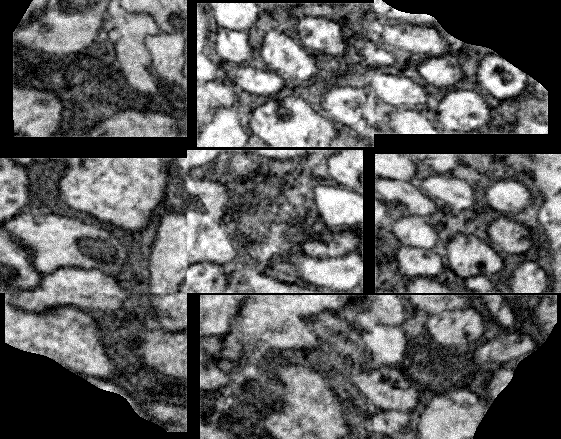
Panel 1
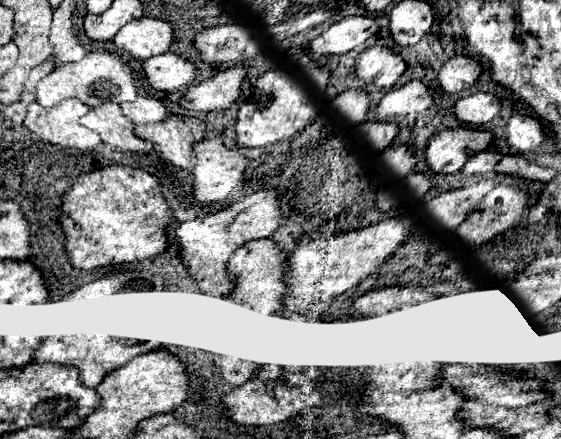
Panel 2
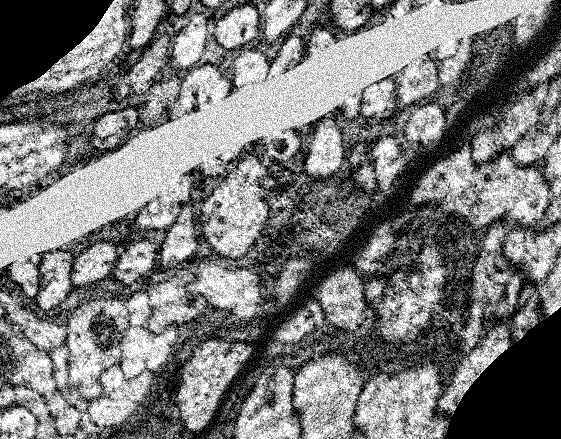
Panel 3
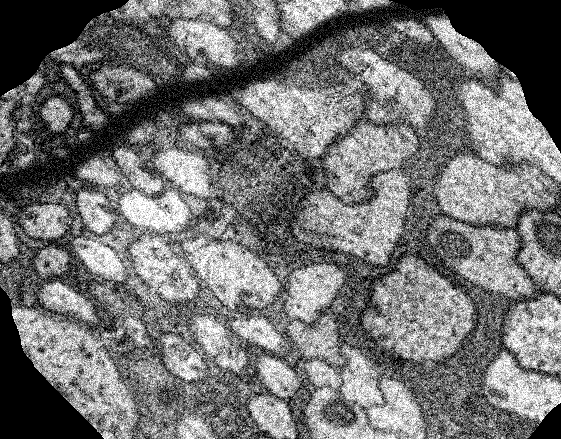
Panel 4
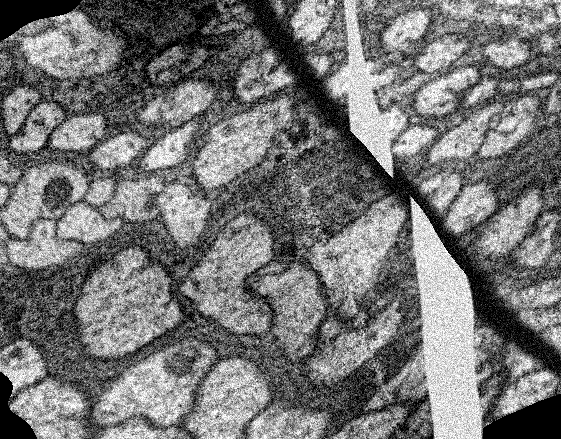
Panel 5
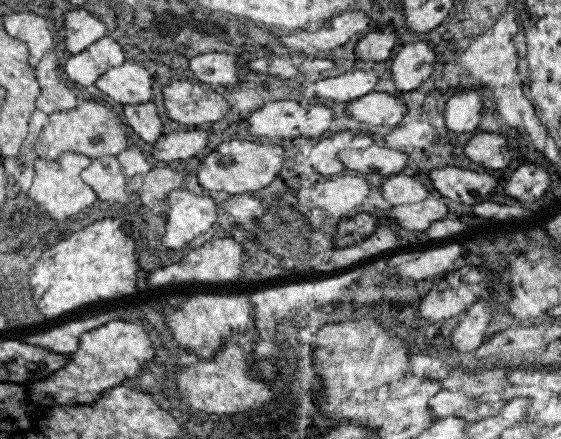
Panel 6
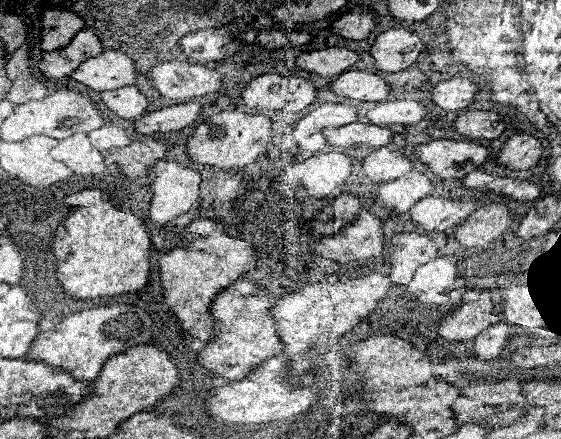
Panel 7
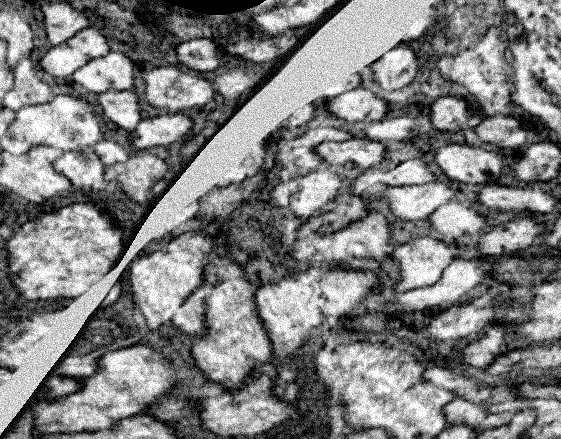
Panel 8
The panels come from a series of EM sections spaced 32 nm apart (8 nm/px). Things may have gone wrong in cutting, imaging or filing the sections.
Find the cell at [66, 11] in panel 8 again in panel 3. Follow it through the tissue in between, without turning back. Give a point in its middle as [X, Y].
[26, 262]

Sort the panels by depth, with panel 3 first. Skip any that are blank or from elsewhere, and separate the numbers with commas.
3, 5, 4, 2, 1, 7, 6, 8

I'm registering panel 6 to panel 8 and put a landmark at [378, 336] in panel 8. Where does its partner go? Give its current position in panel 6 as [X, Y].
[364, 319]

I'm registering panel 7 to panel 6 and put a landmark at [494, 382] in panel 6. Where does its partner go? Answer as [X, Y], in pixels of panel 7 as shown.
[504, 396]

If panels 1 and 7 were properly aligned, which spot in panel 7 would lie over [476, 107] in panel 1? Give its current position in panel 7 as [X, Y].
[410, 39]

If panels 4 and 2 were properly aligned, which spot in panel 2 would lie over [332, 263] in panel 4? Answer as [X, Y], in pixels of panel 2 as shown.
[222, 198]

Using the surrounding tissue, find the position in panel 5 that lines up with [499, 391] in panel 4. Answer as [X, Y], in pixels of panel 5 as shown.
[9, 360]

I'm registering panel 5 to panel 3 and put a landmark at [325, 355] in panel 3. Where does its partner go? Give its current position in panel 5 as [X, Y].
[257, 355]

